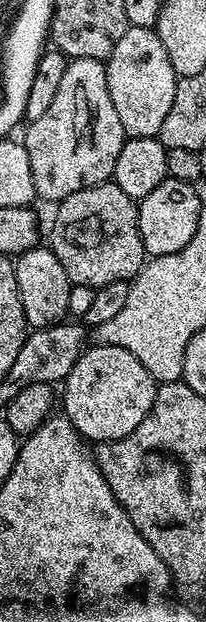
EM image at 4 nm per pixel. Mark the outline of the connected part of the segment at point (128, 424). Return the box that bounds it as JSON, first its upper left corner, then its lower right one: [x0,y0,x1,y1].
[60,343,159,442]

